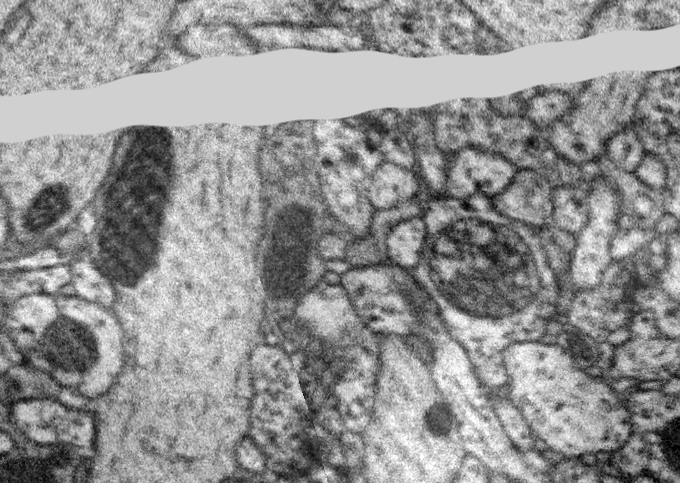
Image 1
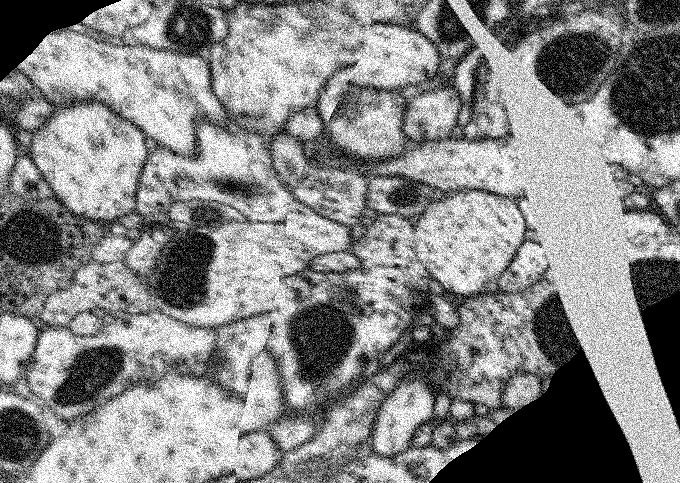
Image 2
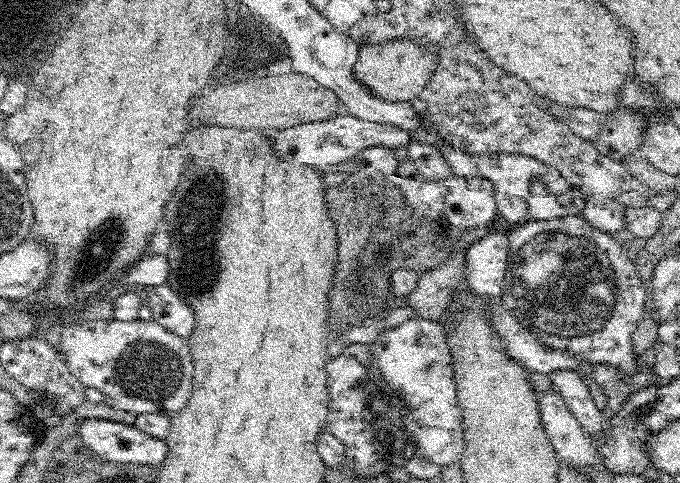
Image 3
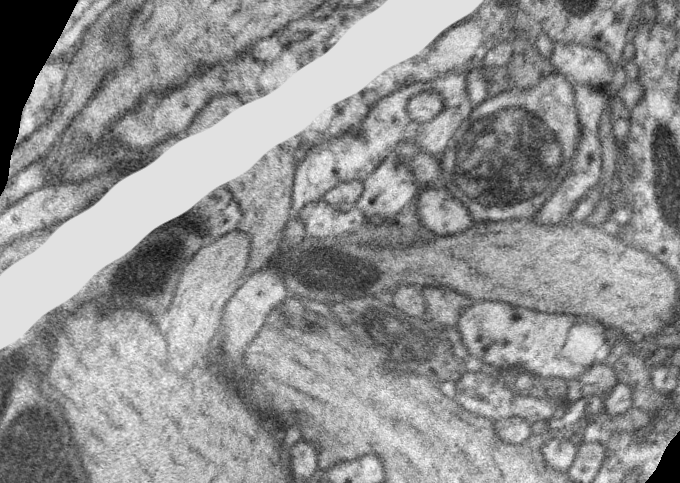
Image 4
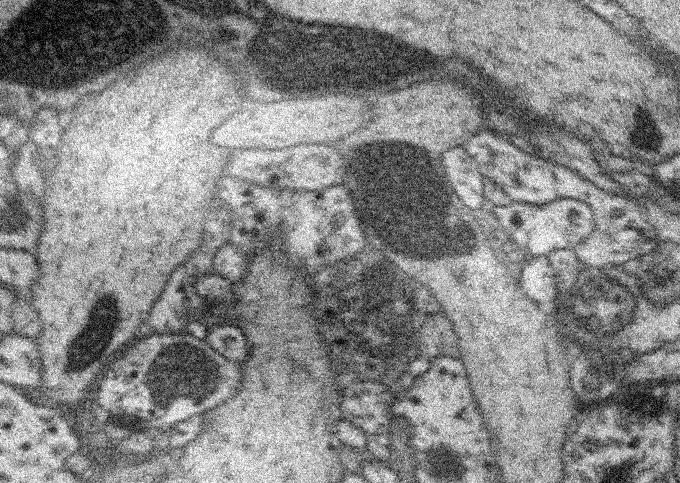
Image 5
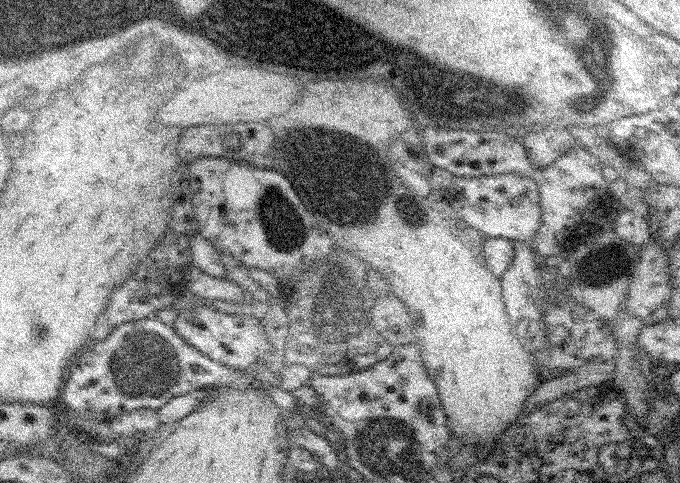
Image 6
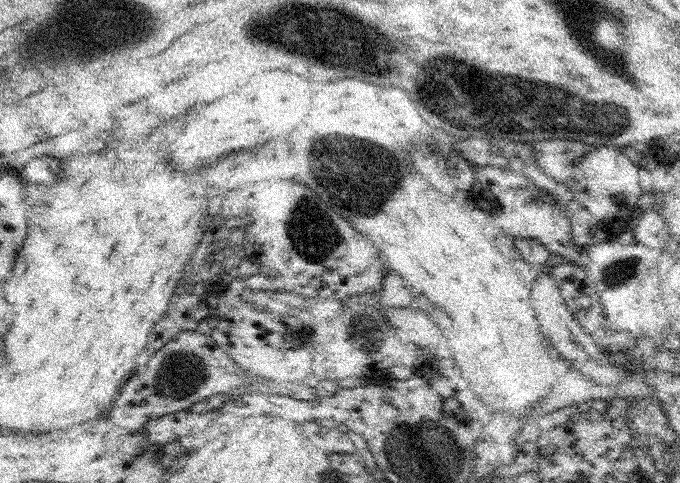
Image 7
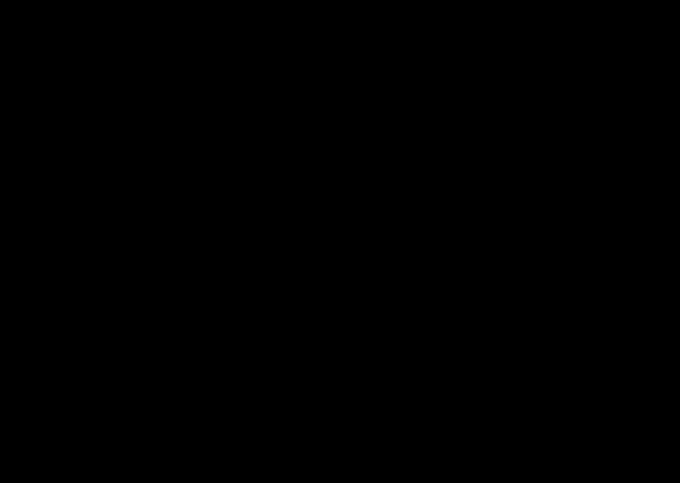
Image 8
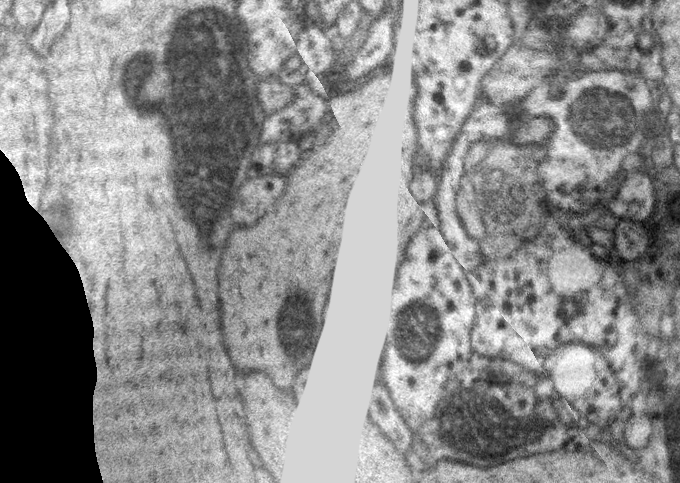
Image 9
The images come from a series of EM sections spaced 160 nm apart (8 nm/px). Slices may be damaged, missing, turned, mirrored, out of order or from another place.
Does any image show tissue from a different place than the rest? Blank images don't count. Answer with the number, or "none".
2

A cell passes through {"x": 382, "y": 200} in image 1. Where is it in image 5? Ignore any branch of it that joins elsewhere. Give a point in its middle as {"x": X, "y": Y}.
{"x": 540, "y": 229}

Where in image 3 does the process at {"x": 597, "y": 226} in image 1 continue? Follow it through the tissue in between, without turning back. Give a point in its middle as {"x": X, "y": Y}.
{"x": 669, "y": 282}

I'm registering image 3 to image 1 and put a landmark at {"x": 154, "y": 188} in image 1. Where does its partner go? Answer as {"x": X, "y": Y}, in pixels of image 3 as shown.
{"x": 216, "y": 202}

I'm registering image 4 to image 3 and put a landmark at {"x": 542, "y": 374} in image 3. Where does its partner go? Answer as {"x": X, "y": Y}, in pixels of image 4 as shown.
{"x": 580, "y": 225}

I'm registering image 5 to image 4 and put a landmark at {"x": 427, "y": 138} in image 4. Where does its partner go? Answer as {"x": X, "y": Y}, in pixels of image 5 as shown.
{"x": 586, "y": 240}

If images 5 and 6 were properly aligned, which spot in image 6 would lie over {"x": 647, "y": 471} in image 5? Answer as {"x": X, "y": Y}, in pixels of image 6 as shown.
{"x": 610, "y": 446}

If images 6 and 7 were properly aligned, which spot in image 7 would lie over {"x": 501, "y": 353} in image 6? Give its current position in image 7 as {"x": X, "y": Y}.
{"x": 529, "y": 358}

